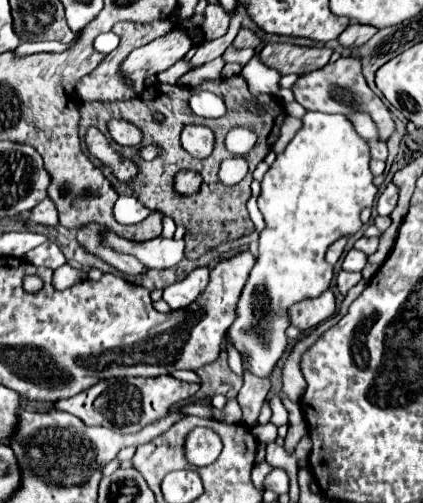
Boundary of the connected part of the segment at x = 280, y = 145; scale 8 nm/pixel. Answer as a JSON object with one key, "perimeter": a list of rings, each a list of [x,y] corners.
{"perimeter":[[[291,116],[285,118],[285,122],[283,122],[283,126],[281,126],[281,136],[279,136],[279,140],[275,142],[275,146],[273,146],[275,154],[279,154],[279,152],[285,150],[285,146],[291,142],[291,138],[297,134],[299,128],[301,128],[301,120],[291,118]]]}

